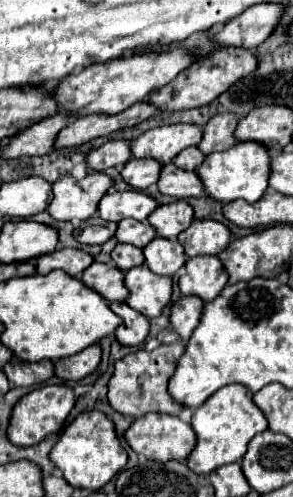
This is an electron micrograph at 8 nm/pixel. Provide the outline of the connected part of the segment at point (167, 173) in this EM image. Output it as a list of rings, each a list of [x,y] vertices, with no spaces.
[[[173,163],[161,167],[161,177],[157,181],[157,191],[161,195],[169,195],[173,199],[189,199],[203,197],[203,185],[195,171],[183,171]]]

